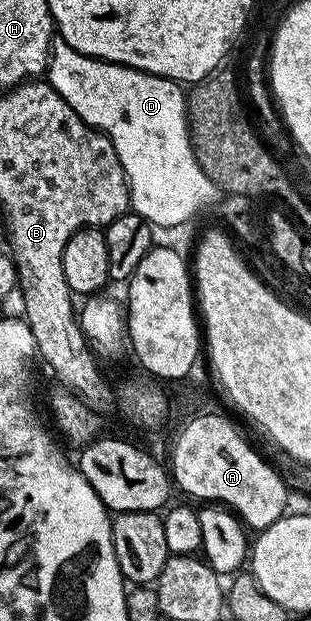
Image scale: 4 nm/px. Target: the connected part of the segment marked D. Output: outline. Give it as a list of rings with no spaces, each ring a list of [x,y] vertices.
[[[63,40],[53,41],[46,80],[60,93],[62,100],[66,100],[66,104],[78,112],[86,125],[106,134],[114,144],[114,152],[118,152],[118,160],[128,178],[131,209],[153,227],[180,226],[190,221],[218,194],[218,188],[209,180],[206,172],[202,172],[196,159],[188,125],[188,103],[181,83],[171,78],[159,78],[156,74],[147,74],[145,70],[135,70],[132,66],[122,66],[118,62],[92,58]]]

